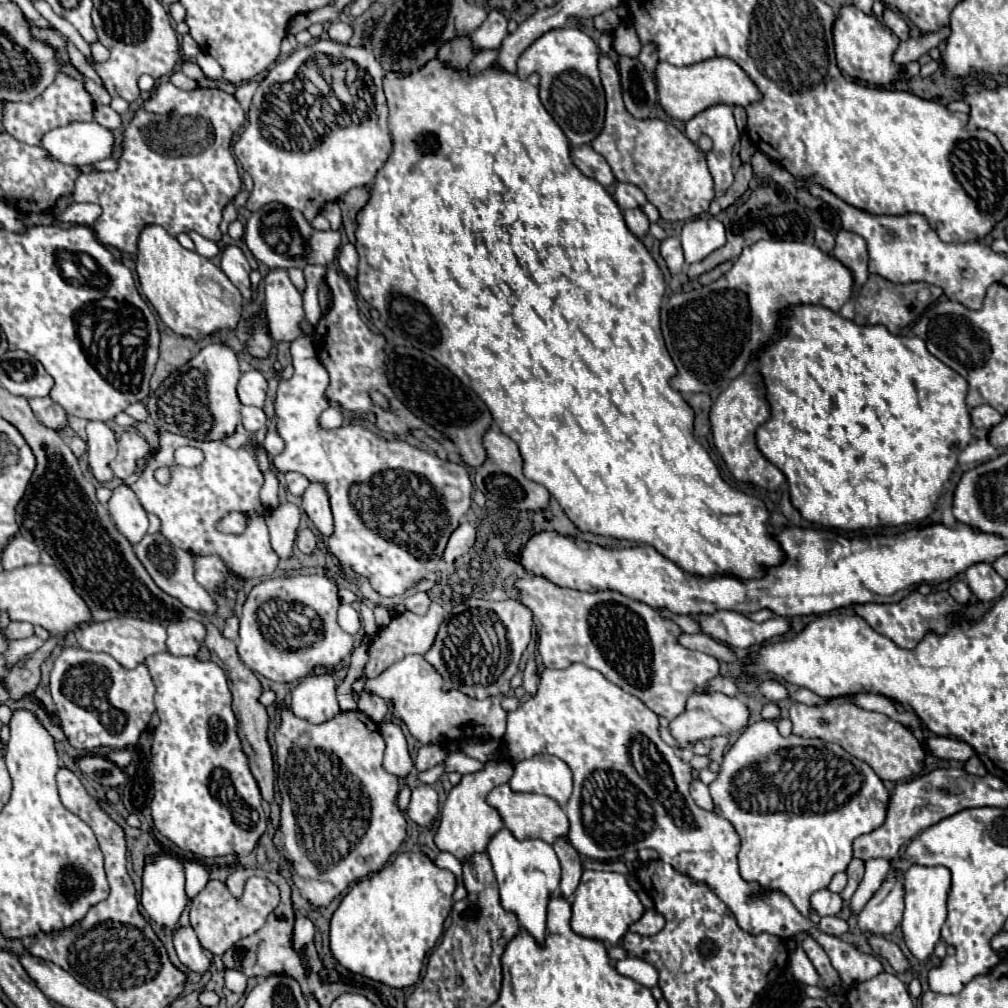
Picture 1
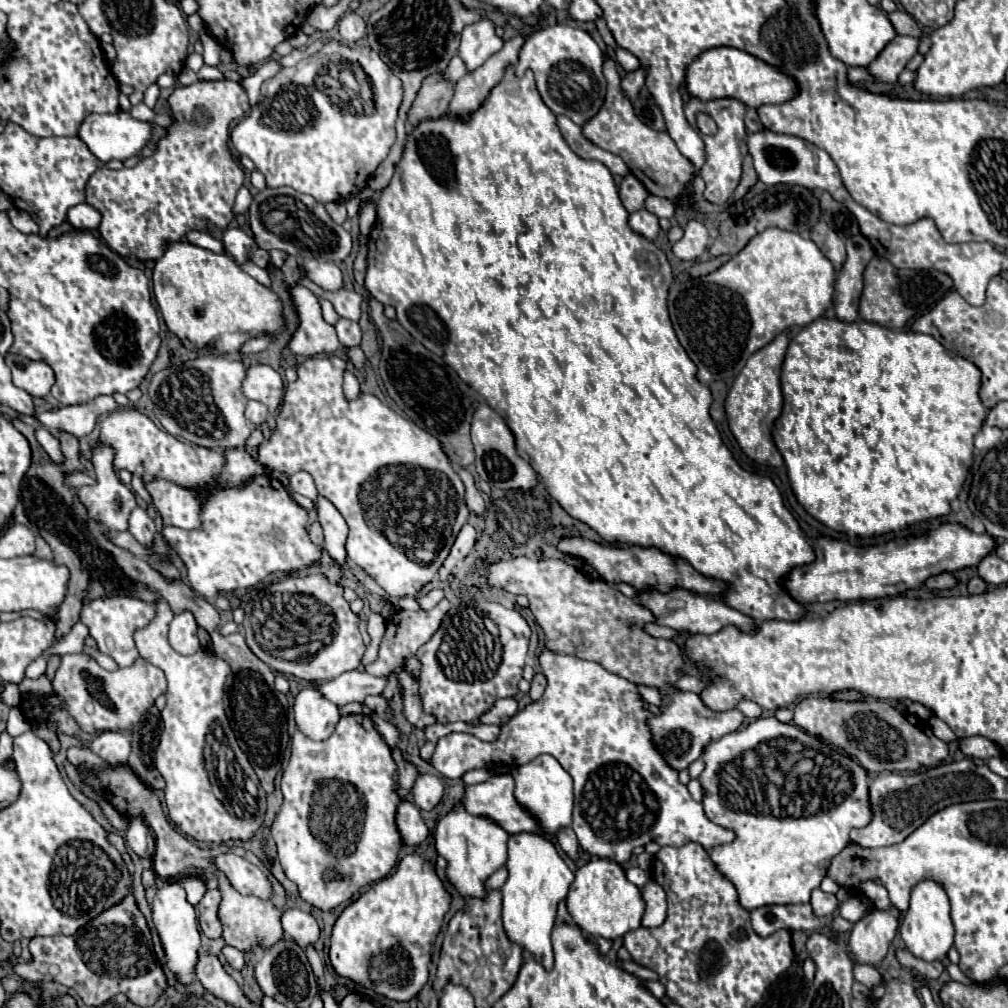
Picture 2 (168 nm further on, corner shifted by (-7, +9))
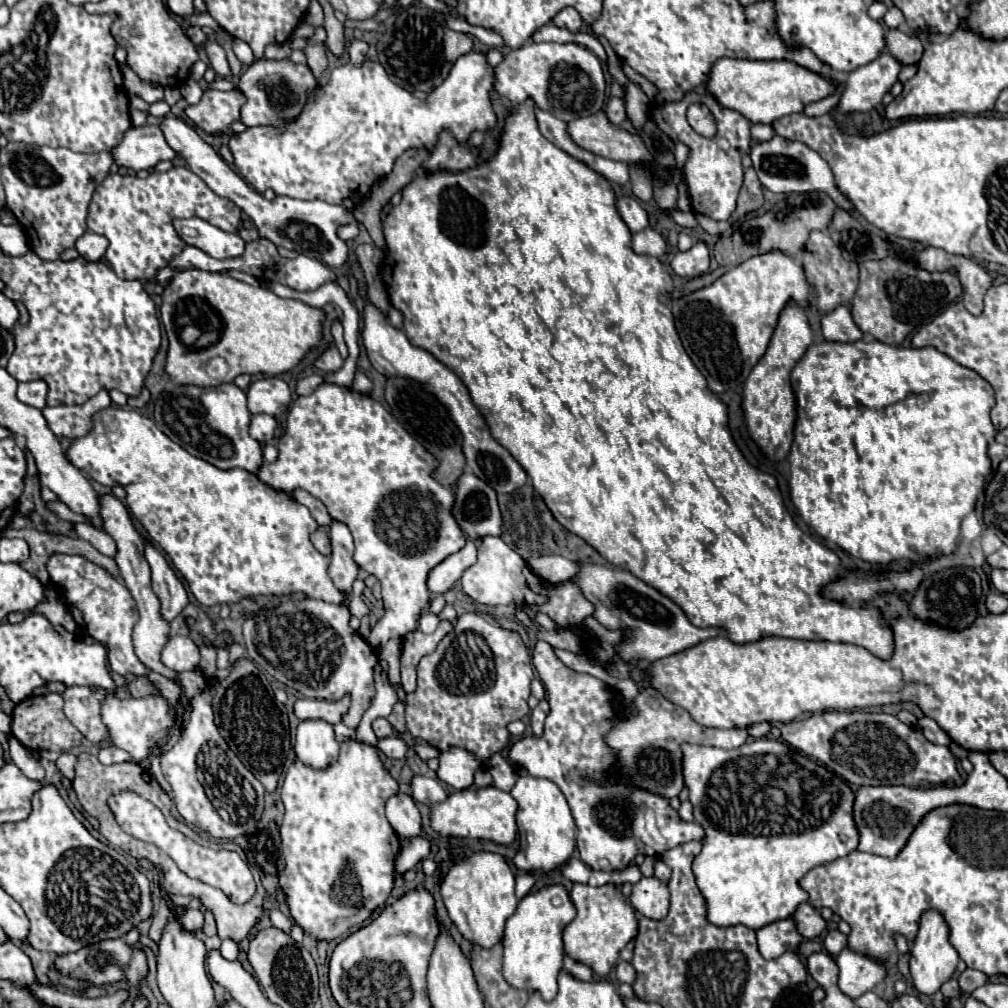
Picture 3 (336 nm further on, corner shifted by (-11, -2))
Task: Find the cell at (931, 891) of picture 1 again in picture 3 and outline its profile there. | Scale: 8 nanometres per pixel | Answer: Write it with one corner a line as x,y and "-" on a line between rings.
937,909
923,911
921,921
919,921
919,933
917,933
917,937
911,945
911,951
909,951
911,953
909,967
911,967
911,977
913,977
913,983
915,983
917,991
921,991
925,995
935,993
941,987
941,983
951,979
951,975
953,975
953,971
959,963
959,955
949,941
949,933
951,933
949,925

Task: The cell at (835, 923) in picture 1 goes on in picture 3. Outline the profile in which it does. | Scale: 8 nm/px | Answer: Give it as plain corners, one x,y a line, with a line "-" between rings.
833,929
833,931
829,931
829,933
827,933
827,937
825,937
823,945
825,945
825,949
827,949
827,953
829,953
829,955
837,957
837,955
847,947
847,935
845,935
845,933
841,933
839,929

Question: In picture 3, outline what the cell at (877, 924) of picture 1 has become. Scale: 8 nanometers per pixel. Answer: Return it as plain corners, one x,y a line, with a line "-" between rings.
849,947
837,955
835,963
839,965
839,989
851,999
859,999
887,977
885,963
863,953
855,953

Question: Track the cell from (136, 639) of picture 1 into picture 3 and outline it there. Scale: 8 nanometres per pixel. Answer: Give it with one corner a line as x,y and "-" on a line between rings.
53,555
47,563
51,581
61,589
65,603
77,621
79,627
87,635
91,635
95,641
107,647
107,659
109,667
113,673
125,675
125,673
135,673
135,675
145,675
147,667
135,657
133,653
133,643
131,643
131,633
133,625
139,619
135,601
129,593
129,589
121,583
117,583
103,567
87,561
85,557
79,555

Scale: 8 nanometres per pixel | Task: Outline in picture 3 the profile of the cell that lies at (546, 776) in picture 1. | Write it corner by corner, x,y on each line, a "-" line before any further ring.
521,773
511,795
519,803
517,809
517,829
521,849
515,855
513,863
525,871
553,871
567,863
569,855
575,849
575,819
571,815
569,803
563,791
549,779
537,779
527,773

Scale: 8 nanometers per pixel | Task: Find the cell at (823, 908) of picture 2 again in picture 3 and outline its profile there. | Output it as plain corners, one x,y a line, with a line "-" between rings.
801,903
799,905
799,911
795,913
795,919
797,919
799,933
805,939
815,939
827,927
827,921
821,917
819,909
815,909
811,903

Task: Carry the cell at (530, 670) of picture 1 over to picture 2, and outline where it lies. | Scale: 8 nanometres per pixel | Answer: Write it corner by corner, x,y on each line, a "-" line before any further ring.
535,674
533,682
531,682
531,692
529,692
529,696
531,696
531,700
533,700
533,702
535,702
535,700
539,700
539,698
543,696
545,684
547,684
545,676
543,676
543,674

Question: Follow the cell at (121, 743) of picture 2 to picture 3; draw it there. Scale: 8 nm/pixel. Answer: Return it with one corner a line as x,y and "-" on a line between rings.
109,745
109,747
103,747
101,751
99,751
99,761
101,763
105,763
105,765
113,765
113,763
123,763
123,761
129,761
131,759
131,755
127,753
127,751
123,751
123,749
119,749
119,747
113,747
113,745

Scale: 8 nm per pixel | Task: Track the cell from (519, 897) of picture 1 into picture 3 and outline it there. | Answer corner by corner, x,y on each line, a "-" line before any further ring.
547,885
535,891
533,895
525,895
513,917
507,919
505,923
505,933
503,933
503,947
505,947
505,957
503,957
503,977
515,987
515,989
527,989
527,991
539,991
545,1001
551,1001
557,995
557,975
563,967
563,927
575,917
575,905
571,901
569,891
563,885

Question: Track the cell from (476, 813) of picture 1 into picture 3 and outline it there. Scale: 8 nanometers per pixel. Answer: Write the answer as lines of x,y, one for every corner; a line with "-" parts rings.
467,849
459,861
451,863
445,879
441,881
441,897
451,921
467,941
475,941
481,947
493,947
503,939
505,921
517,909
515,875
503,855

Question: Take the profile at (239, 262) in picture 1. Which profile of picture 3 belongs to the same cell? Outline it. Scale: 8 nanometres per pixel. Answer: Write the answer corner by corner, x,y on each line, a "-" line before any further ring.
199,217
175,219
173,225
187,245
199,247
215,259
239,257
245,251
245,241
237,233
227,233

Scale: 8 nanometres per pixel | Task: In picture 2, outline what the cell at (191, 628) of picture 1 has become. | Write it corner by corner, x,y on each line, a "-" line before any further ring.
189,612
177,614
169,624
169,644
183,656
195,654
201,648
197,640
197,622

